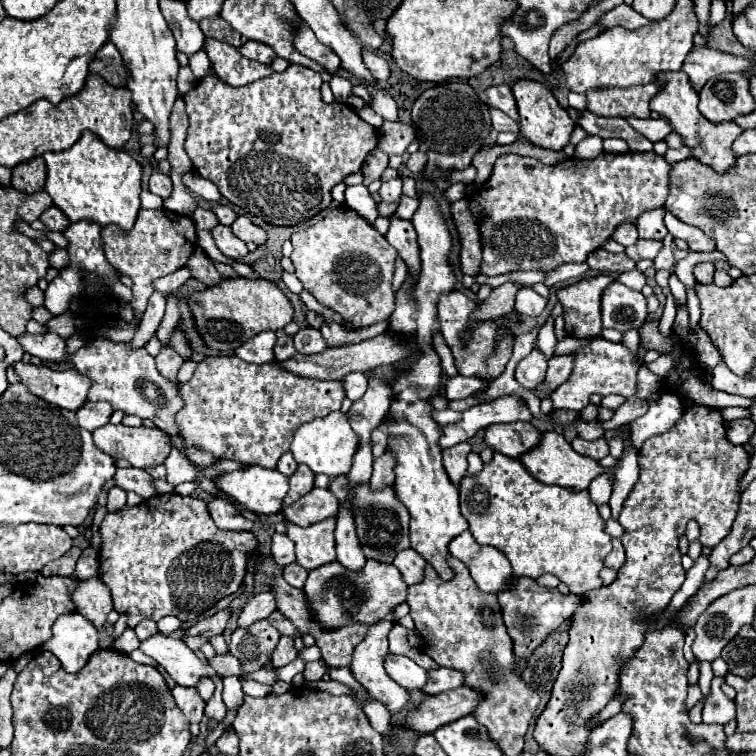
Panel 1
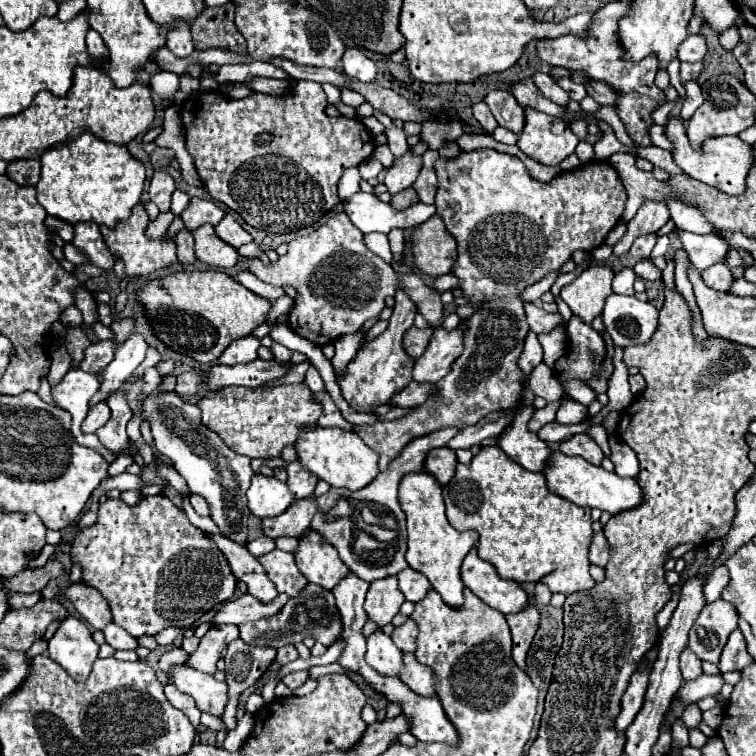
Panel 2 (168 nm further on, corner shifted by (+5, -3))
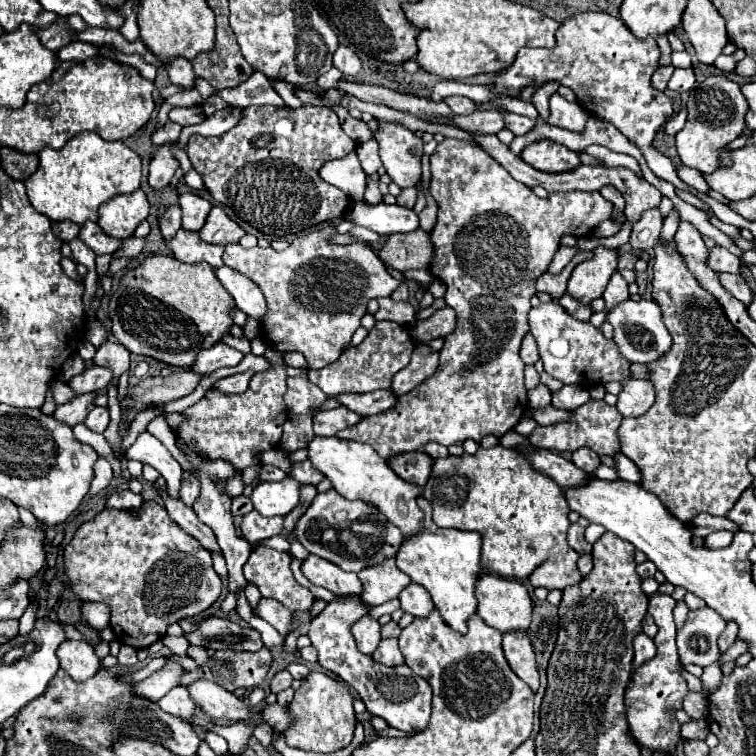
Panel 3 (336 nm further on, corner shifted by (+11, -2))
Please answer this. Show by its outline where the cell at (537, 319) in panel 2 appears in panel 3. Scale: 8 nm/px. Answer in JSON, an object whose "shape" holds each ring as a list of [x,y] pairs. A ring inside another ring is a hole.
{"shape":[[[555,301],[541,303],[529,311],[529,327],[539,345],[539,355],[545,371],[565,385],[581,383],[585,387],[605,385],[611,381],[623,381],[631,377],[631,363],[617,351],[613,339],[605,339],[601,329],[593,327],[589,321],[579,321],[571,317]]]}

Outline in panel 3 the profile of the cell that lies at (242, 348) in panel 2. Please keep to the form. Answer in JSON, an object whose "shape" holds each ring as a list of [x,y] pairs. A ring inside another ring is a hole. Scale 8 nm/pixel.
{"shape":[[[223,341],[215,343],[213,347],[199,351],[195,363],[191,365],[191,371],[199,373],[199,375],[207,375],[219,367],[233,367],[243,359],[243,353],[227,347]]]}

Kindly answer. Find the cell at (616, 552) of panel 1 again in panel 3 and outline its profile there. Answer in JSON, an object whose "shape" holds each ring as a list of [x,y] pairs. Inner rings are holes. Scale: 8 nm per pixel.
{"shape":[[[571,523],[569,525],[569,529],[567,529],[567,543],[579,555],[589,555],[591,553],[591,545],[583,539],[583,527],[579,523]]]}

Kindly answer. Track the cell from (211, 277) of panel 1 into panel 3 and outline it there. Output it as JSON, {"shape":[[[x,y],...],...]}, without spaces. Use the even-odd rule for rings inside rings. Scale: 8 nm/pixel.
{"shape":[[[169,205],[167,211],[159,217],[159,227],[165,239],[173,239],[181,229],[181,209],[177,205]]]}

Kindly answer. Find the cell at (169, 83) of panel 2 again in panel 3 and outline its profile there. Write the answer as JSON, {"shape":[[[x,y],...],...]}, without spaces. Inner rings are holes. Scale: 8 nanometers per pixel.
{"shape":[[[73,41],[73,43],[69,43],[67,47],[59,49],[55,55],[57,55],[57,61],[83,61],[83,59],[89,59],[89,57],[99,55],[99,51],[97,51],[97,47],[91,45],[91,43]]]}

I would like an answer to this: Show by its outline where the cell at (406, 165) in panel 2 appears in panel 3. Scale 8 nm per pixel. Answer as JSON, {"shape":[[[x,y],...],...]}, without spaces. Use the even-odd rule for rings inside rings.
{"shape":[[[377,119],[375,141],[379,143],[379,157],[399,187],[415,187],[421,181],[421,147],[423,141],[413,131],[397,121]]]}

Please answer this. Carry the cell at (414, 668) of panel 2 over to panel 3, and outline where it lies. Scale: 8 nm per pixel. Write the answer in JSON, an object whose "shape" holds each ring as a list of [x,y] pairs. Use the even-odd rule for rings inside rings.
{"shape":[[[381,639],[381,647],[377,647],[377,651],[373,653],[373,659],[377,663],[383,663],[383,665],[405,663],[405,659],[403,659],[403,655],[399,651],[397,639]]]}

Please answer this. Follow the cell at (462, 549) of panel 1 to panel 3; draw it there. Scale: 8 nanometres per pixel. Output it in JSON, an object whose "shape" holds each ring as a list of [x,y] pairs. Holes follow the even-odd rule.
{"shape":[[[483,575],[477,581],[479,617],[501,633],[525,631],[531,625],[531,599],[519,581],[499,575]]]}

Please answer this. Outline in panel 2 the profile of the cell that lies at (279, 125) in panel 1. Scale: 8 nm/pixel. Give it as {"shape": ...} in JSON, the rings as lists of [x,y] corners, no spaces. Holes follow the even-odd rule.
{"shape":[[[291,80],[291,92],[287,96],[253,92],[245,98],[231,100],[219,90],[201,90],[195,98],[185,100],[181,106],[185,146],[193,156],[195,170],[211,198],[223,202],[249,226],[263,232],[285,234],[315,224],[325,212],[339,204],[339,176],[373,154],[373,150],[363,150],[363,146],[371,142],[367,128],[359,120],[349,120],[345,116],[329,118],[325,106],[327,98],[321,84],[307,80]]]}

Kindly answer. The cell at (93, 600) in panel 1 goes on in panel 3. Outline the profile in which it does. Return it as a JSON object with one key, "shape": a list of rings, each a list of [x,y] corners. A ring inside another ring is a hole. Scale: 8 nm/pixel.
{"shape":[[[83,603],[81,613],[89,621],[91,627],[95,627],[95,629],[109,627],[109,605],[105,605],[105,603]]]}

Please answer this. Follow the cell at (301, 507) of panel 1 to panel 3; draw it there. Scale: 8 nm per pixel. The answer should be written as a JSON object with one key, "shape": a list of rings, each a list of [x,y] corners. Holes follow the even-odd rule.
{"shape":[[[251,511],[243,517],[241,521],[241,537],[251,543],[251,545],[257,545],[259,541],[263,539],[269,539],[273,535],[279,535],[283,527],[283,519],[281,517],[263,517],[259,515],[257,511]]]}

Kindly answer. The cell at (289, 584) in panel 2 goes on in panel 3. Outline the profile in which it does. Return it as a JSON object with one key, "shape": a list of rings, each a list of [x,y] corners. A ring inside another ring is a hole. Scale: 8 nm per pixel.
{"shape":[[[255,547],[251,551],[251,557],[249,561],[245,563],[243,571],[245,571],[245,579],[253,585],[257,585],[257,589],[261,591],[261,597],[267,597],[267,599],[275,599],[279,603],[283,603],[287,609],[291,611],[307,611],[315,597],[309,589],[301,587],[295,577],[293,577],[293,571],[291,571],[291,561],[293,557],[289,553],[281,553],[277,549],[271,549],[271,547]]]}

